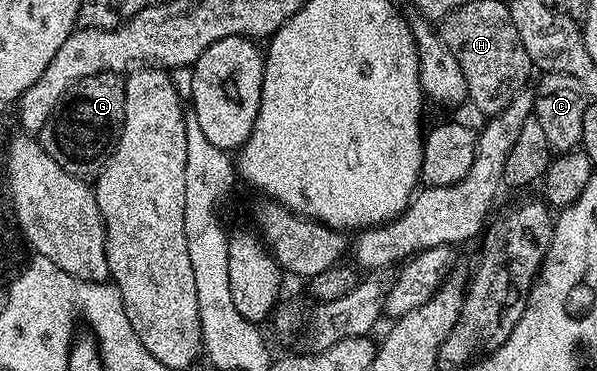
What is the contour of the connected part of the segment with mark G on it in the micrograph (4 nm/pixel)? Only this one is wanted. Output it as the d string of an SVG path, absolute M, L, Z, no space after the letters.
M102 72L79 80L69 89L62 104L38 133L45 154L69 174L84 182L94 181L103 172L125 122L125 80L114 72Z

